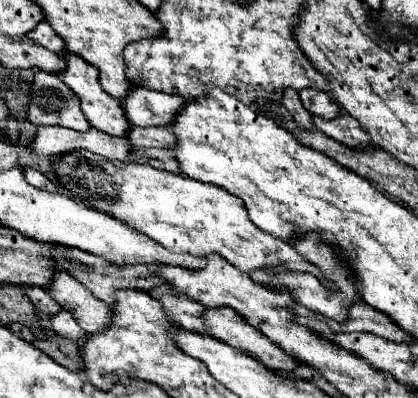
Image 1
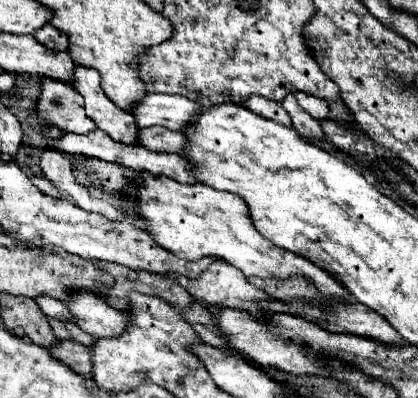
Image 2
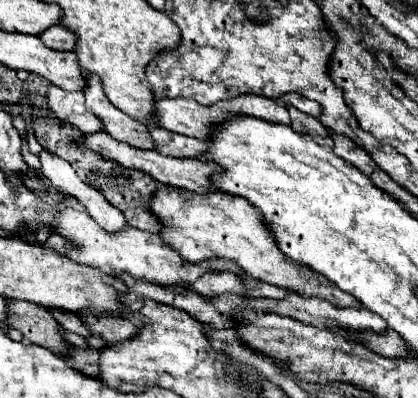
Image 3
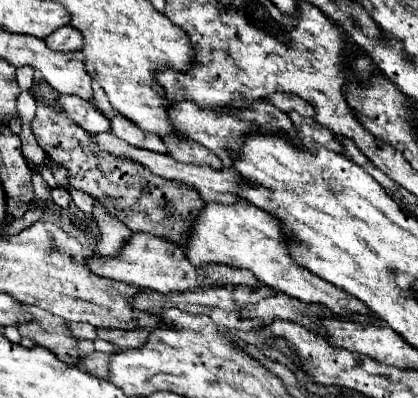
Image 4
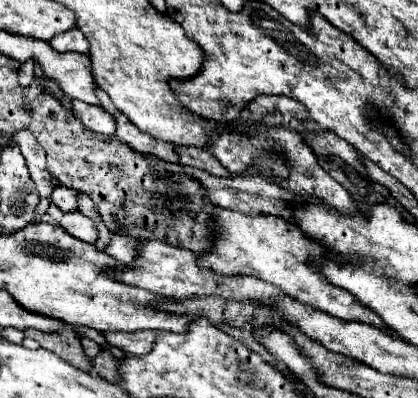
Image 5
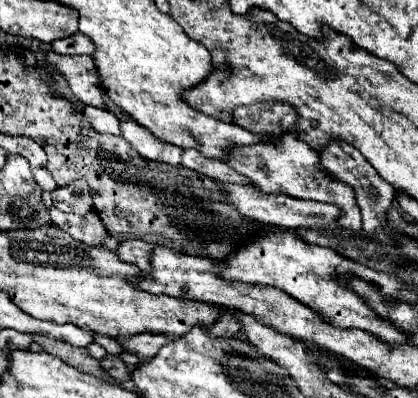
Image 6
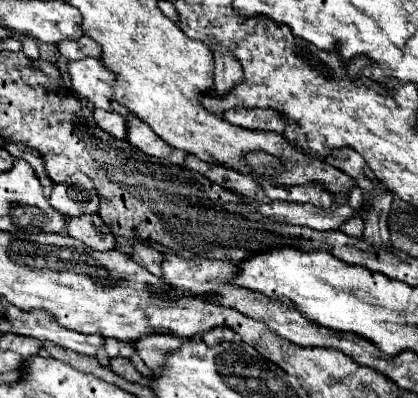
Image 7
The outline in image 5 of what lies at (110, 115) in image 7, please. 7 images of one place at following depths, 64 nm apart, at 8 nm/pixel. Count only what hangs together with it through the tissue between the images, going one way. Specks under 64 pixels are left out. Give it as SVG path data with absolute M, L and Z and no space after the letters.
M72 100L70 110L84 124L84 128L88 128L96 134L114 134L114 130L116 130L112 116L108 116L108 112L104 112L100 106L92 106L92 104L84 104L80 100Z

